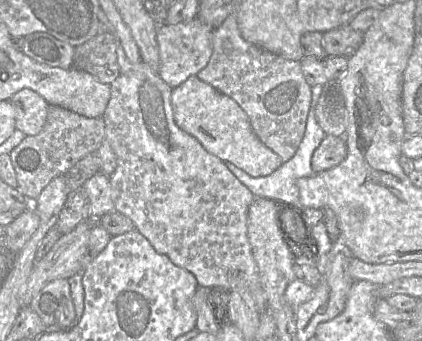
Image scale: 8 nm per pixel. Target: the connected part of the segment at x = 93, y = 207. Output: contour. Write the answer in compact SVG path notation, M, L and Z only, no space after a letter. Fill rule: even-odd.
M97 172L84 183L83 189L90 201L90 218L94 219L95 223L105 214L115 210L110 178L107 175Z

